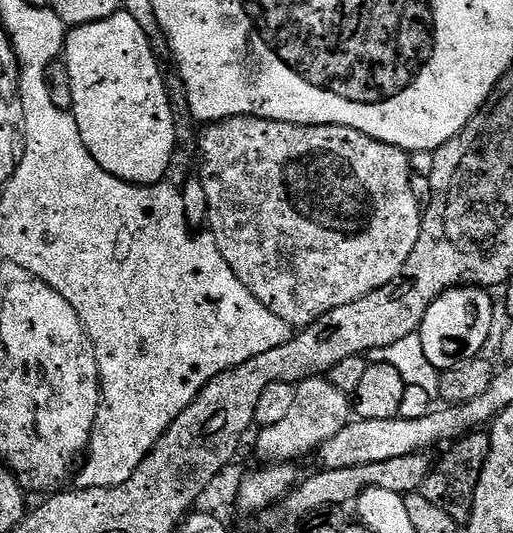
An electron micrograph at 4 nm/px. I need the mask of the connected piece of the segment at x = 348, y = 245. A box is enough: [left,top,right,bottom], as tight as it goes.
[198,116,424,328]

